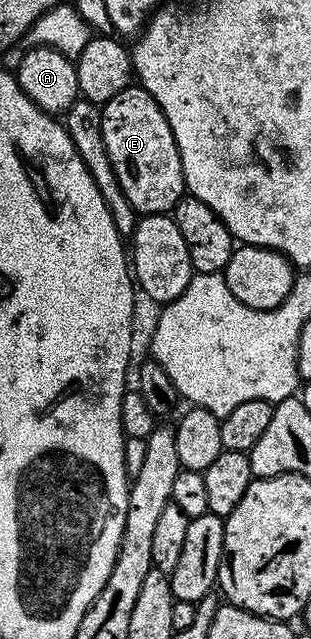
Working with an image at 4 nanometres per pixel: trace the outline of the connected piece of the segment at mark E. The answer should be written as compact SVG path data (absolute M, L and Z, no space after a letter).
M131 86L120 90L116 98L101 105L101 110L104 146L108 146L108 158L112 162L112 170L116 170L116 178L120 182L120 190L124 190L124 198L128 198L135 212L142 216L161 216L173 213L174 207L186 192L186 179L182 169L180 150L172 134L172 126L168 126L168 118L164 118L152 94L145 92L141 86Z

